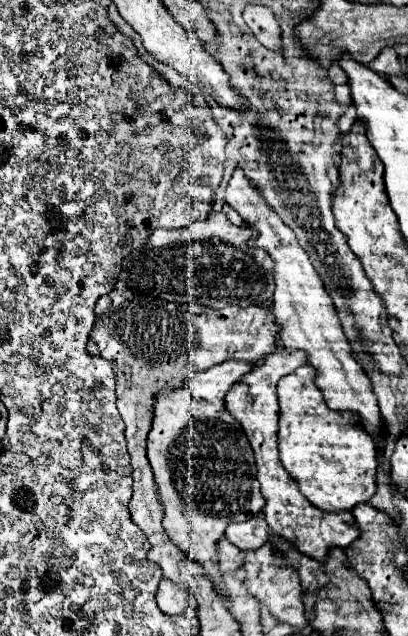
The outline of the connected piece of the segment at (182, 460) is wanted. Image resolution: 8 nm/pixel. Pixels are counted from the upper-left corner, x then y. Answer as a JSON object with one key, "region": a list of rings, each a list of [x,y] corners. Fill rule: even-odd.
{"region":[[[225,361],[201,371],[183,387],[157,393],[147,441],[147,457],[155,473],[159,503],[165,511],[163,527],[175,545],[203,565],[205,575],[221,595],[225,587],[221,585],[221,571],[215,563],[215,543],[223,537],[229,523],[241,523],[257,515],[263,509],[265,499],[259,491],[253,449],[241,425],[229,415],[201,415],[201,407],[197,407],[195,413],[195,403],[205,401],[223,405],[231,385],[251,369],[253,365],[243,361]]]}

